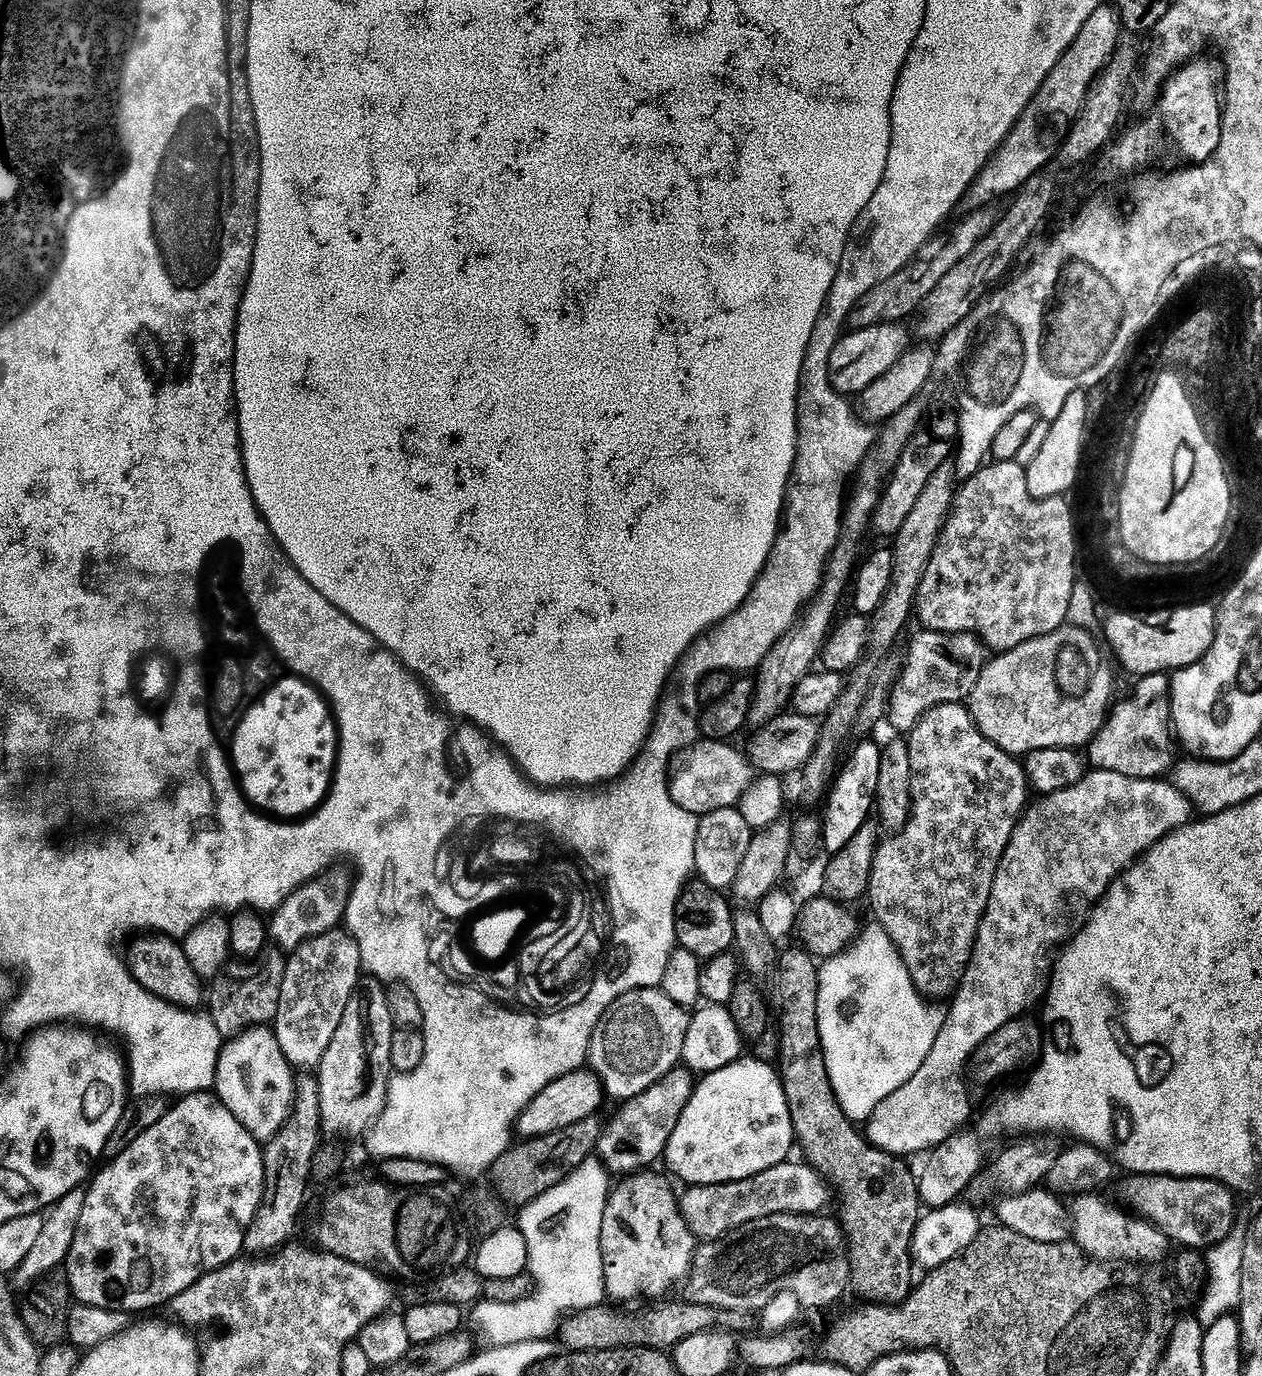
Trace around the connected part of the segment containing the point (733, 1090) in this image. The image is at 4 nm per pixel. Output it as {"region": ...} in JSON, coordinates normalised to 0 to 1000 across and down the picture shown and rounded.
{"region":[[[587,769],[582,770],[581,773],[579,773],[578,775],[575,775],[572,778],[566,778],[565,779],[560,780],[560,781],[559,781],[557,784],[555,784],[554,787],[552,787],[552,791],[548,793],[548,797],[547,798],[547,801],[544,804],[544,807],[540,807],[540,810],[537,813],[537,818],[534,818],[534,824],[531,824],[531,830],[529,831],[529,836],[528,838],[528,844],[529,843],[529,849],[530,849],[530,850],[529,850],[529,851],[532,852],[533,855],[535,855],[534,854],[536,854],[537,857],[543,858],[541,860],[545,862],[548,862],[549,860],[574,860],[575,859],[585,859],[586,858],[590,858],[591,856],[597,856],[597,853],[604,853],[604,850],[610,850],[613,847],[616,847],[617,846],[622,845],[622,844],[624,844],[625,841],[627,841],[624,839],[626,839],[628,837],[628,831],[629,834],[630,828],[631,828],[631,823],[628,820],[628,813],[626,813],[626,804],[623,801],[623,795],[621,794],[621,788],[620,786],[618,786],[617,778],[616,778],[616,777],[613,775],[613,774],[611,776],[611,775],[609,774],[608,772],[605,770],[592,770],[592,769]]]}

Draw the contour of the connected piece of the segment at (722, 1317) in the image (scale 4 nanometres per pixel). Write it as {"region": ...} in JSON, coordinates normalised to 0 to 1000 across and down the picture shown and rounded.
{"region":[[[523,948],[511,953],[487,953],[483,949],[465,951],[454,953],[444,965],[444,974],[454,983],[483,983],[490,980],[513,980],[532,981],[544,972],[567,966],[579,966],[579,962],[588,959],[587,954],[556,949],[555,948]]]}

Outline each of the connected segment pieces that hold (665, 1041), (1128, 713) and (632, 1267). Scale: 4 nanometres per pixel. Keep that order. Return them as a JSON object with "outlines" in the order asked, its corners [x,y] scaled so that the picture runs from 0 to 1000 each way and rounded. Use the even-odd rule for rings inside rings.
{"outlines":[[[[506,718],[497,721],[482,732],[475,747],[471,749],[468,763],[466,764],[466,773],[468,778],[475,782],[479,793],[488,801],[501,799],[506,795],[515,792],[525,782],[531,781],[541,771],[542,761],[544,760],[544,749],[547,746],[548,738],[546,733],[542,733],[534,725],[531,725],[523,718]]],[[[925,491],[908,491],[899,495],[900,501],[891,509],[882,511],[872,532],[861,544],[861,552],[869,561],[882,561],[892,565],[914,567],[930,557],[929,510]]],[[[508,850],[484,864],[477,888],[477,911],[479,912],[479,938],[504,938],[508,943],[515,943],[515,938],[529,938],[528,929],[536,927],[541,931],[548,924],[548,914],[552,911],[553,902],[544,891],[539,882],[536,867],[532,867],[529,854],[522,855],[520,850]]]]}

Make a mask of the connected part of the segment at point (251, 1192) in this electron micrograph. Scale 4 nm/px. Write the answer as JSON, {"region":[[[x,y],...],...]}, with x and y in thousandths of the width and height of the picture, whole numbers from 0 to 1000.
{"region":[[[167,793],[154,794],[140,799],[127,815],[103,831],[92,843],[83,845],[82,847],[83,849],[80,848],[69,861],[65,885],[63,886],[61,897],[59,898],[52,916],[52,927],[54,934],[57,935],[58,943],[70,951],[93,955],[117,953],[120,951],[127,951],[129,948],[135,947],[139,942],[139,944],[145,943],[146,938],[156,933],[161,927],[179,921],[194,909],[193,900],[196,892],[201,888],[202,882],[208,874],[209,838],[207,829],[202,828],[195,821],[195,818],[192,818],[192,815],[189,815],[189,813],[185,813],[185,810],[182,810],[182,807],[177,805],[174,797]]]}

